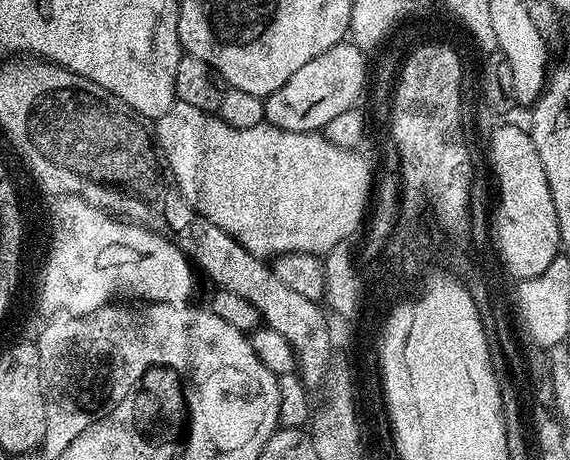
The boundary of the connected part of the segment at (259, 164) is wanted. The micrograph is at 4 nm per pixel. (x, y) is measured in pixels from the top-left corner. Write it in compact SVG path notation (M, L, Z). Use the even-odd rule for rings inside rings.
M174 100L171 108L165 112L159 118L156 118L155 121L155 136L157 139L157 144L163 154L163 160L172 176L173 182L177 185L178 191L183 195L183 199L190 205L197 214L198 217L204 217L205 220L210 221L211 223L215 223L215 227L219 227L223 231L227 231L227 235L231 235L231 239L235 239L244 249L247 251L251 251L251 255L255 255L256 257L262 259L272 259L274 257L281 257L284 253L316 253L318 255L324 255L329 252L331 247L335 247L335 243L339 243L341 240L346 240L351 236L354 236L358 232L356 230L361 225L361 220L363 222L367 217L367 206L371 201L371 193L369 197L369 184L372 183L373 177L369 174L369 165L364 161L363 158L360 157L360 152L344 149L343 147L339 147L333 141L330 141L328 137L322 135L320 132L316 133L300 133L299 131L283 131L279 127L275 127L274 125L268 123L262 123L256 125L255 127L243 127L240 129L239 127L231 127L223 120L220 115L217 113L208 113L207 111L199 111L199 107L191 107L191 103L183 103L179 100Z

